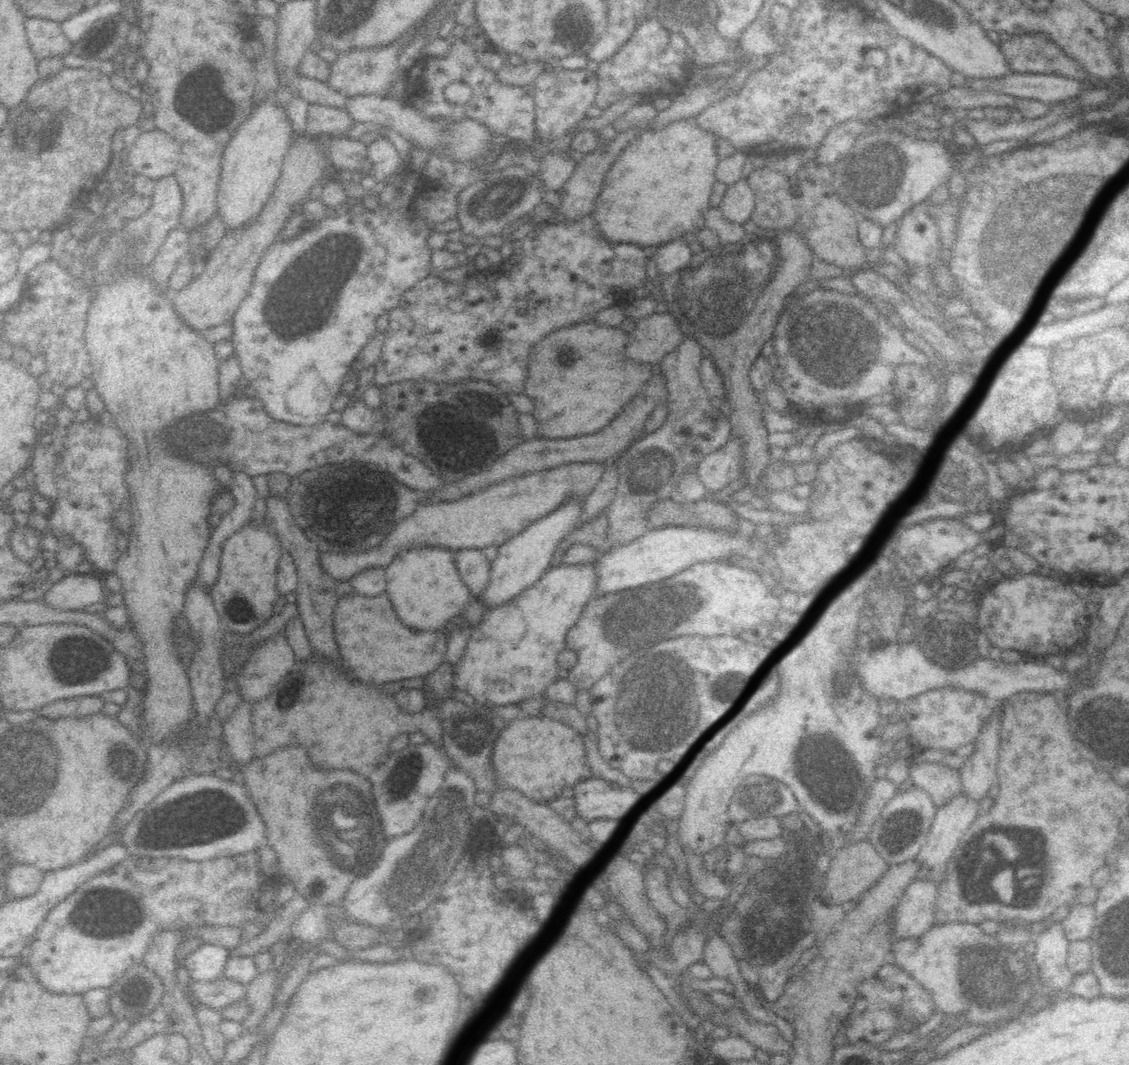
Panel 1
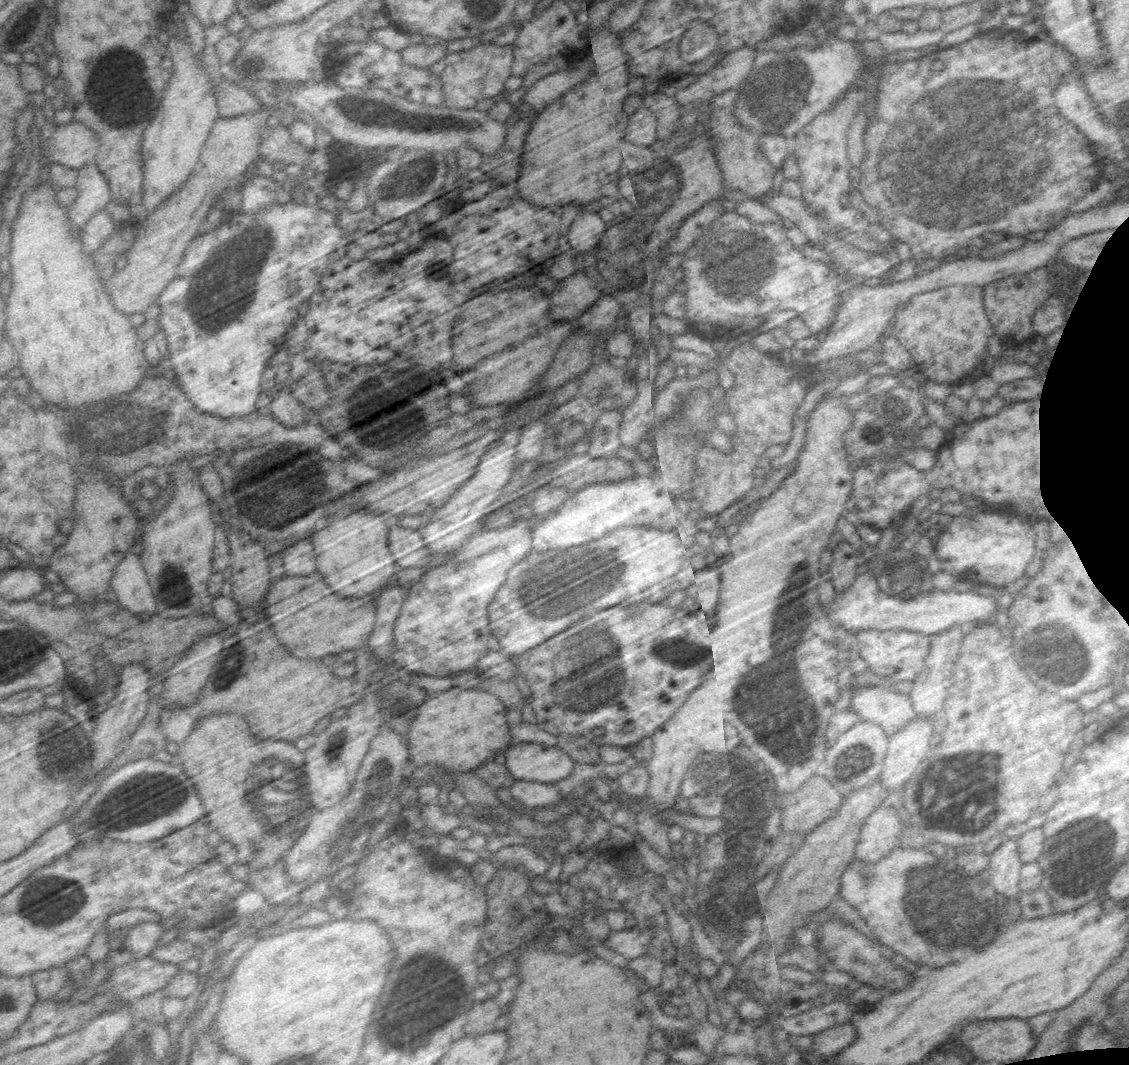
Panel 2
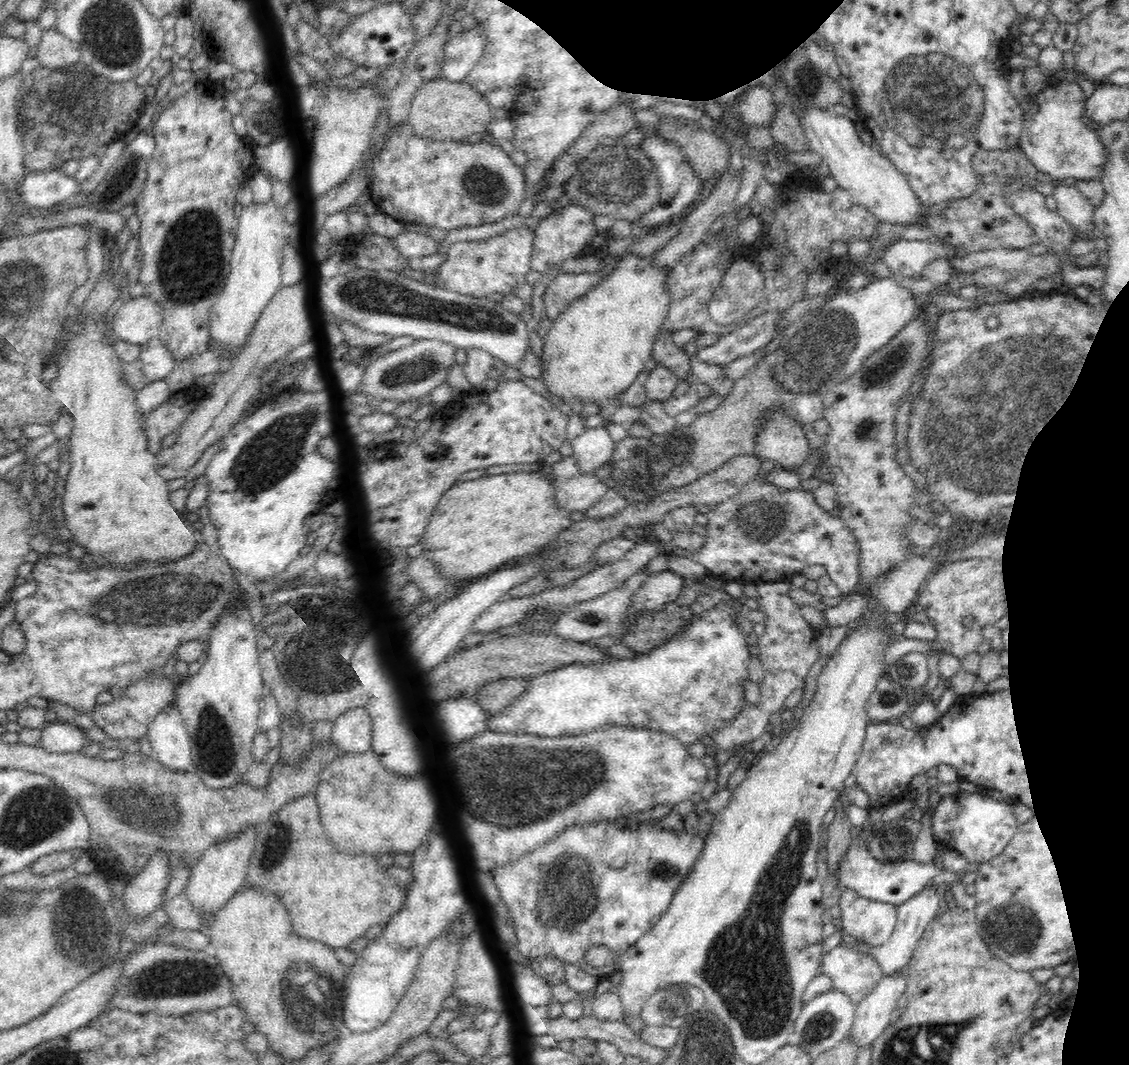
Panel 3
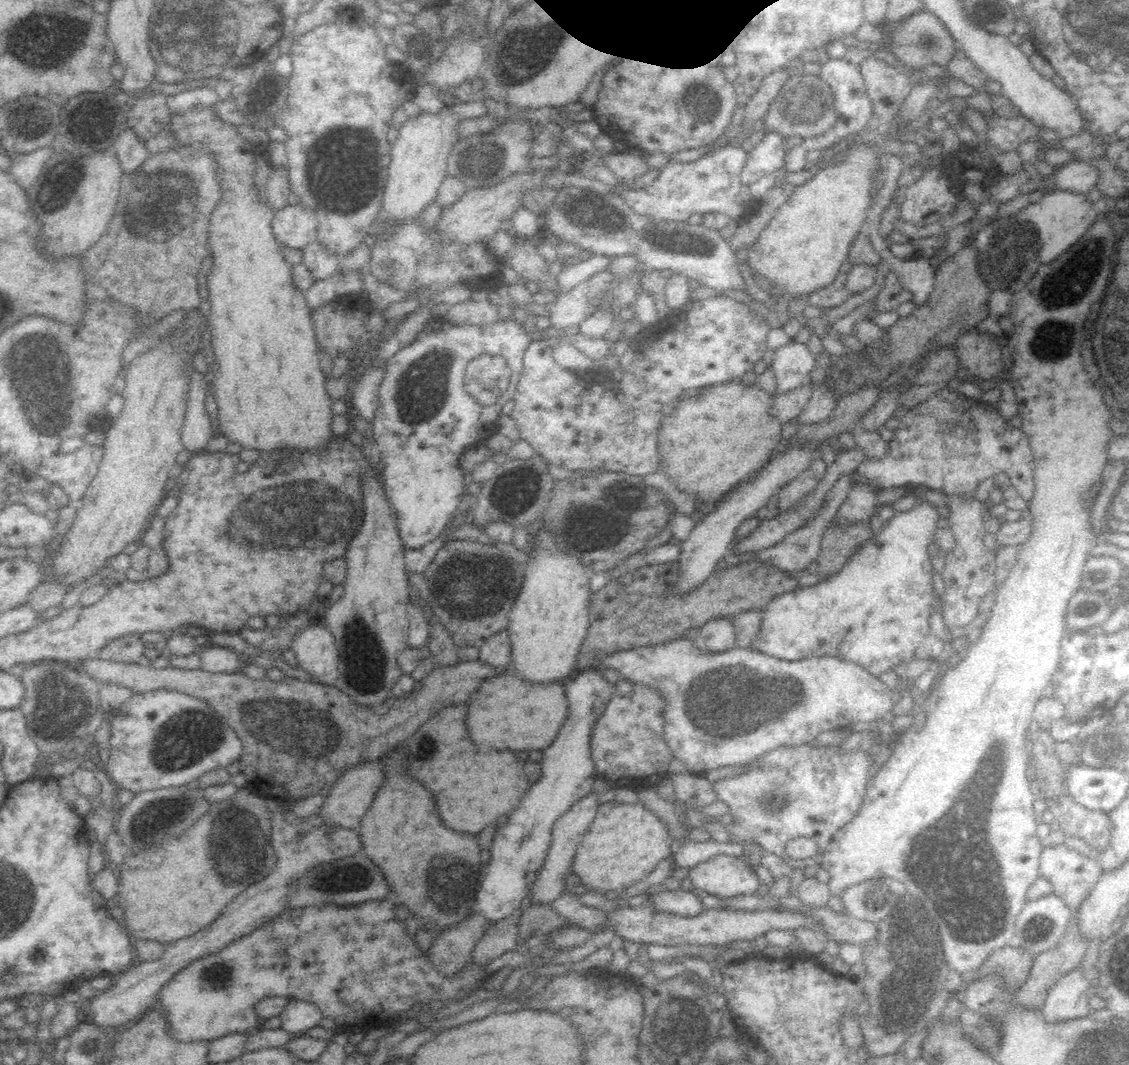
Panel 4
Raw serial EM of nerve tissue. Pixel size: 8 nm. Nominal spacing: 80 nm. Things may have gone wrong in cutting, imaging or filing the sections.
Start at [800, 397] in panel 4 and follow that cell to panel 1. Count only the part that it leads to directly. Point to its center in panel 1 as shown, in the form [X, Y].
[655, 336]

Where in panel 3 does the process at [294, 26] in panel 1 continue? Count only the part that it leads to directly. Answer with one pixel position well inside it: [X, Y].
[283, 158]

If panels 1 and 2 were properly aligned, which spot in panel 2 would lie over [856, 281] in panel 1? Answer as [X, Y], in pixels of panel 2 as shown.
[759, 200]

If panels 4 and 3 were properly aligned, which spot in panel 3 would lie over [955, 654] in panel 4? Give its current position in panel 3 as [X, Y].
[772, 736]

